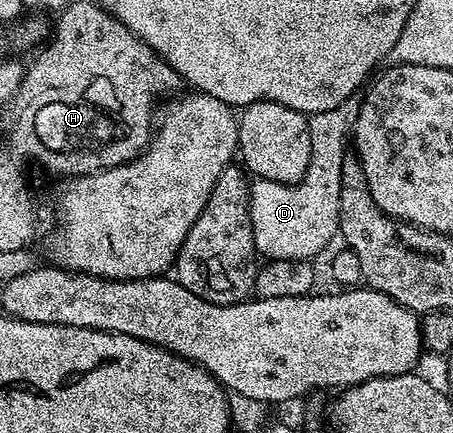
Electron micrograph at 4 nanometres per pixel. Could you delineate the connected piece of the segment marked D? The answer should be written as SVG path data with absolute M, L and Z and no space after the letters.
M362 94L330 108L308 114L309 143L312 144L309 165L301 182L283 182L256 178L251 184L250 219L254 229L255 248L264 258L276 261L306 260L323 250L339 230L341 163L347 156L345 141L360 115Z

